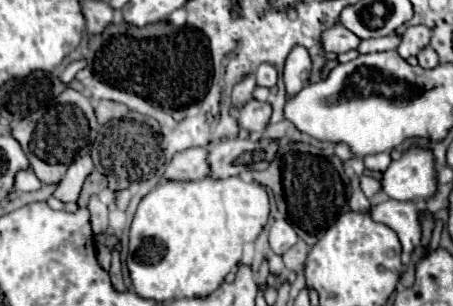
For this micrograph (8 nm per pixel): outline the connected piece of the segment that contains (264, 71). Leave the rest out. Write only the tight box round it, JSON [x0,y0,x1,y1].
[254,63,278,89]

